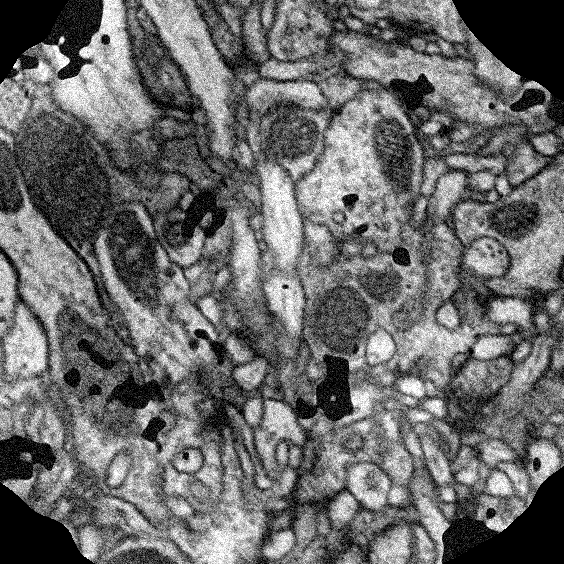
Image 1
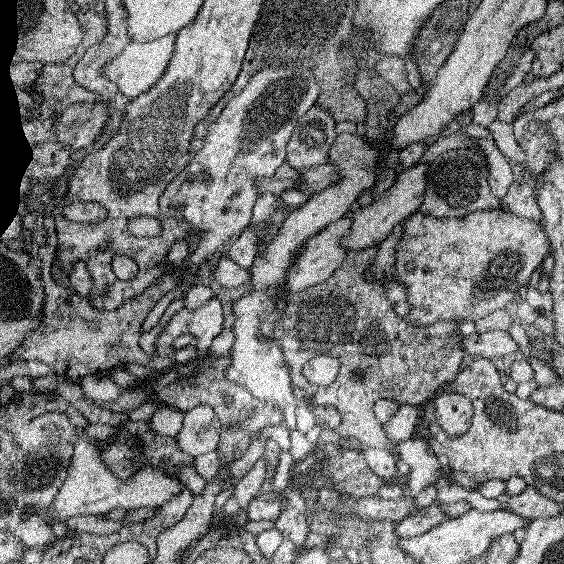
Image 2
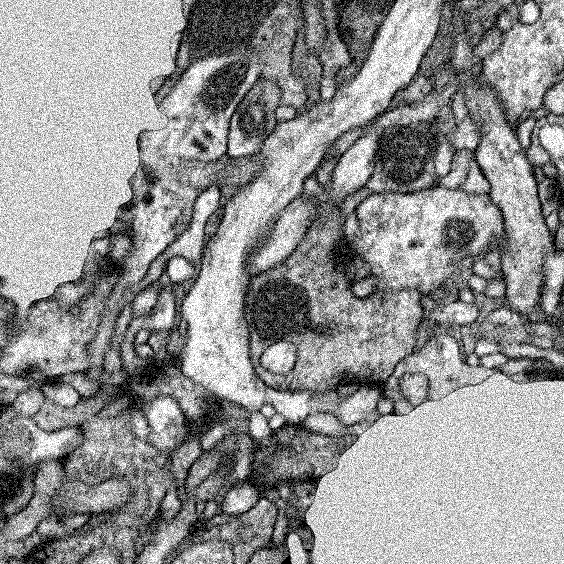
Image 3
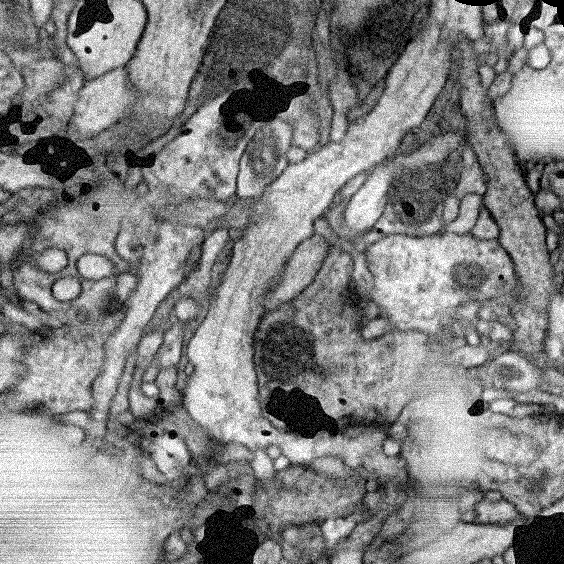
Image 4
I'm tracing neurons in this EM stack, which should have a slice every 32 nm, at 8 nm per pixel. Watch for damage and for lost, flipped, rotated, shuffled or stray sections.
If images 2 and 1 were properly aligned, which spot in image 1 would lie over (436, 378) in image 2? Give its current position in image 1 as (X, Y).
(447, 255)

